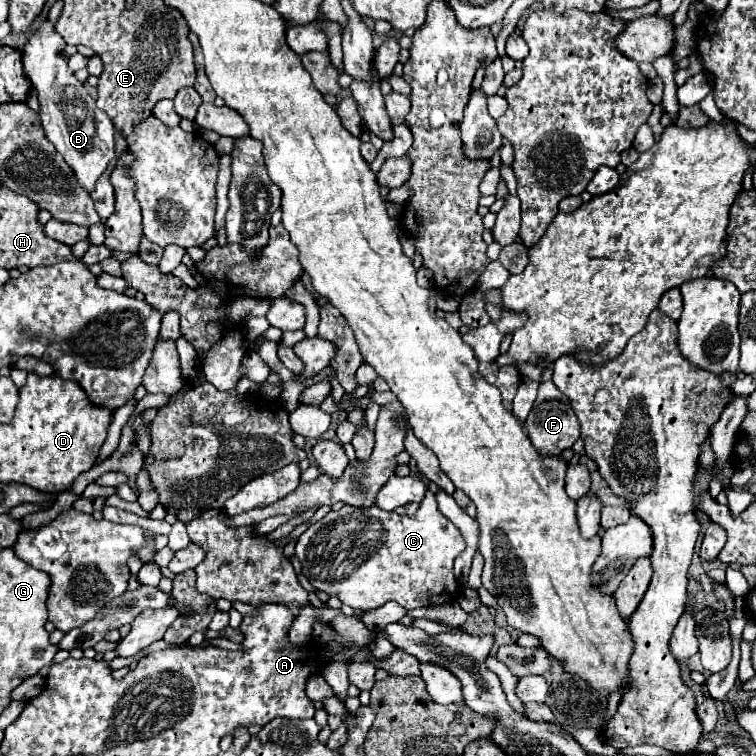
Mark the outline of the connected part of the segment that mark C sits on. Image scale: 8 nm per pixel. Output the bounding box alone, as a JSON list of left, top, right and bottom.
[296,491,466,611]

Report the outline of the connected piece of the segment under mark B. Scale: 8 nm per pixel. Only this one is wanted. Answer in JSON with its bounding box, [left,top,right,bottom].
[22,19,114,191]

